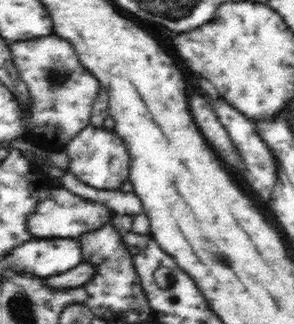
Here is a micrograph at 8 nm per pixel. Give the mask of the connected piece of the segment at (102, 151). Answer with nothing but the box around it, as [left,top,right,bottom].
[66,125,130,191]

